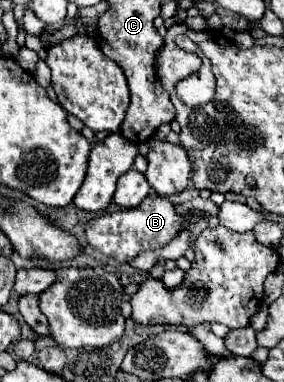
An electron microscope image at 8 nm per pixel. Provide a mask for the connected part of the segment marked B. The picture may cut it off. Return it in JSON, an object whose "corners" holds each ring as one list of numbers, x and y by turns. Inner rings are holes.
{"corners":[[148,194,144,202,130,210,118,210,112,214,98,216,86,224,86,238,88,244,96,250,100,250,104,256,110,256,118,262,130,262,138,254,148,250,160,250,164,248,182,228,194,226,200,220,204,220,202,210,188,210,188,212,176,212,176,206,158,194]]}

